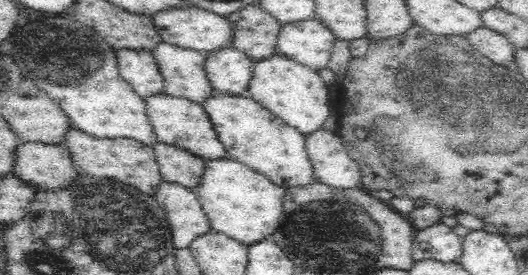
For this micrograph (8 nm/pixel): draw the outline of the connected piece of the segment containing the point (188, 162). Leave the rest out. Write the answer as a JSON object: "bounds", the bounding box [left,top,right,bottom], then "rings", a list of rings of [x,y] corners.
{"bounds":[153,142,204,188],"rings":[[[162,142],[153,144],[154,156],[163,181],[194,188],[204,172],[204,160],[188,150]]]}

